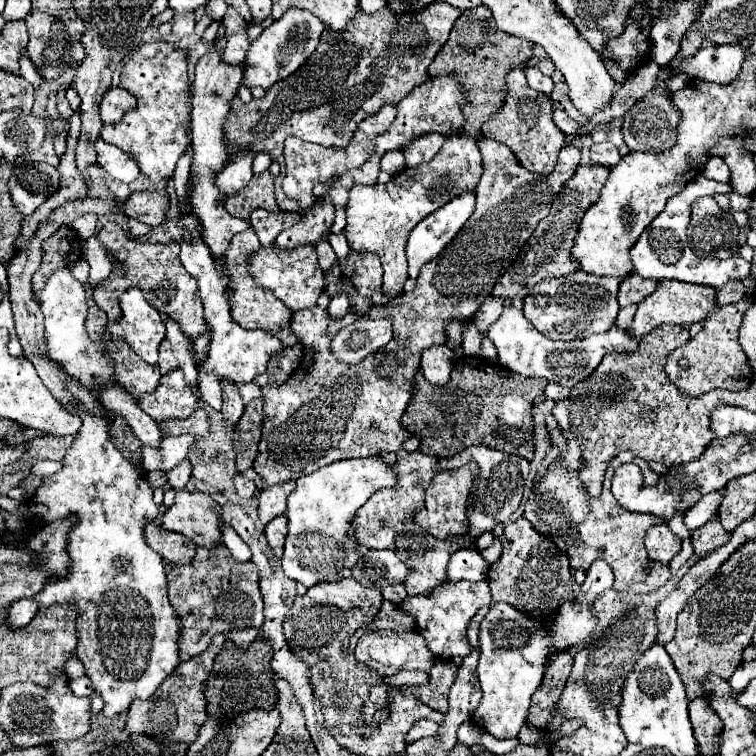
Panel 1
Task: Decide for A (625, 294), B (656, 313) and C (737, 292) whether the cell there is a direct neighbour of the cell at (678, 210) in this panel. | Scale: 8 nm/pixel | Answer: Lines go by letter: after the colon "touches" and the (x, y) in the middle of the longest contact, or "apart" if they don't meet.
A: touches (644, 277)
B: touches (688, 282)
C: touches (728, 281)

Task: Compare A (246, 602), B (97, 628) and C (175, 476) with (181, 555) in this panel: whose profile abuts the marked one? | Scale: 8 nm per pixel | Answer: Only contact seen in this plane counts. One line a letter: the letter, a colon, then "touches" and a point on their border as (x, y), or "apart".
A: touches (184, 563)
B: touches (150, 545)
C: apart

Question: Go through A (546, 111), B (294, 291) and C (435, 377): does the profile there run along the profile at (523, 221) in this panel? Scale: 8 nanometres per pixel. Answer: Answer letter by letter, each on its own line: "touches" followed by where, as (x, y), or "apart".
A: touches (524, 167)
B: touches (305, 308)
C: touches (426, 349)

